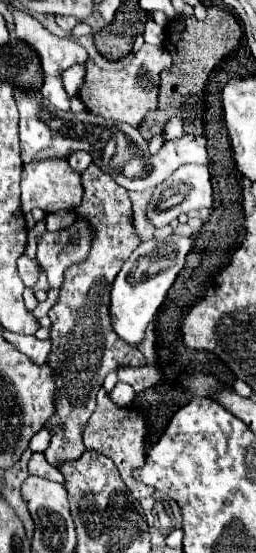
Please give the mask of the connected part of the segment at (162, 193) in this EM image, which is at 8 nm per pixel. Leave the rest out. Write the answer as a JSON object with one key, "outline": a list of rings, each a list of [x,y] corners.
{"outline":[[[185,164],[155,188],[153,198],[147,204],[147,218],[151,220],[151,224],[155,228],[163,228],[171,220],[175,220],[181,212],[211,208],[211,204],[213,204],[213,188],[211,188],[209,168],[207,166],[197,166],[197,164]]]}

